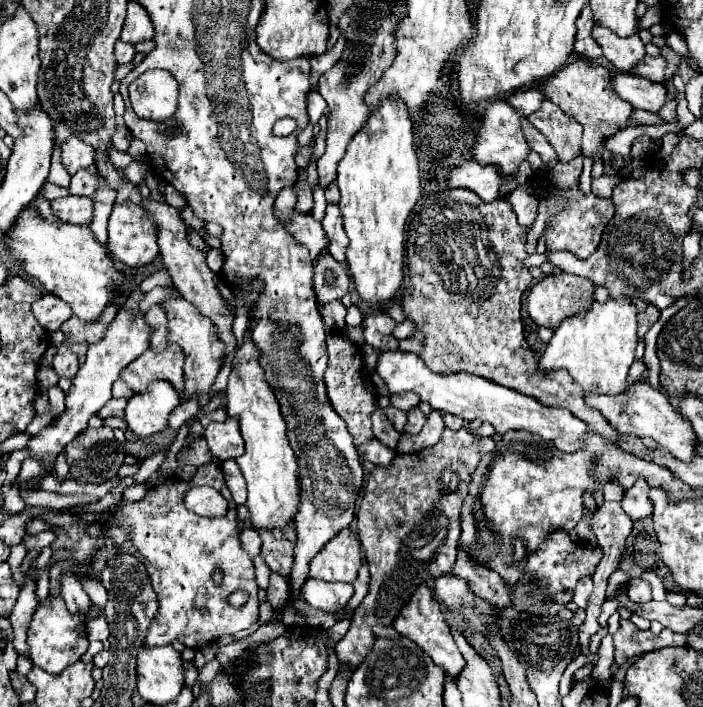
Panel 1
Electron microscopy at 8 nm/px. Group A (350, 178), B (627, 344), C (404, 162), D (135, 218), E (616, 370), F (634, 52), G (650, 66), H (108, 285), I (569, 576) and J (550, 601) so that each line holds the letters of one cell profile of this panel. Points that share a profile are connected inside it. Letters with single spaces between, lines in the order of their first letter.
A C
B E
D
F
G
H
I J

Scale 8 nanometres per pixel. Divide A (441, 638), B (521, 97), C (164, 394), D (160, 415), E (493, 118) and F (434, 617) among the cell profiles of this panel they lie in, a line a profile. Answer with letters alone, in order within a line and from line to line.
A F
B
C D
E

